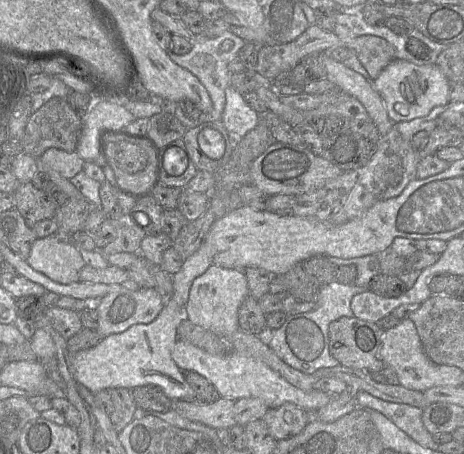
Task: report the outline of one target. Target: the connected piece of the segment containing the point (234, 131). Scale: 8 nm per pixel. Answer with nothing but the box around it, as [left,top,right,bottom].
[221,85,262,138]

